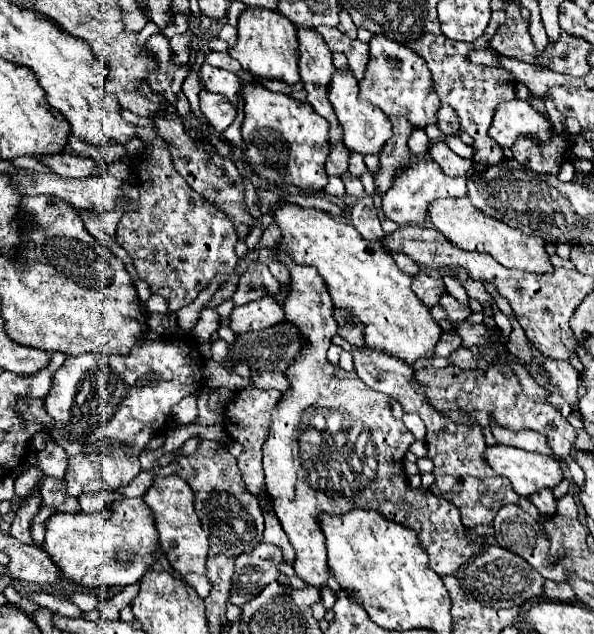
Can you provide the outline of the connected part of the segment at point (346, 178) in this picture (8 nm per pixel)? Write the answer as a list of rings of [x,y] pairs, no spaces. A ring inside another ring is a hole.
[[[346,172],[341,176],[346,188],[346,194],[352,197],[359,197],[364,194],[364,187],[360,179],[350,172]]]

